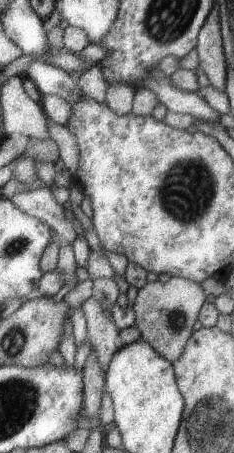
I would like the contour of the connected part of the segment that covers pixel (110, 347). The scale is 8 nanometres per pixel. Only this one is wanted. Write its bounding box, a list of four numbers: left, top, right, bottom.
[80,297,122,373]

